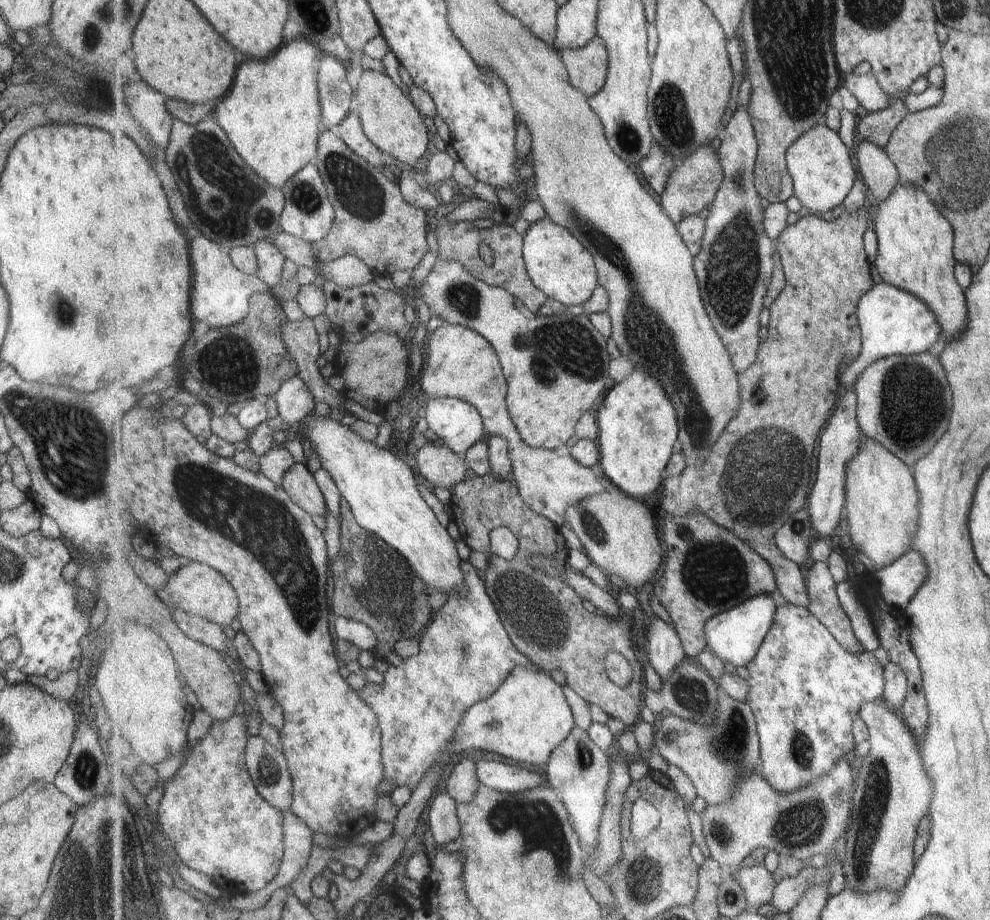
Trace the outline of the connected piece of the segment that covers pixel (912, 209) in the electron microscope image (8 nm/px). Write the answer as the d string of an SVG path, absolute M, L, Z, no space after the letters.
M898 184L895 192L883 202L877 203L878 211L874 231L878 239L875 265L885 283L903 289L903 292L919 298L937 318L941 326L940 339L963 332L967 322L966 297L954 277L954 235L949 221L943 217L937 206L921 189L913 185Z

